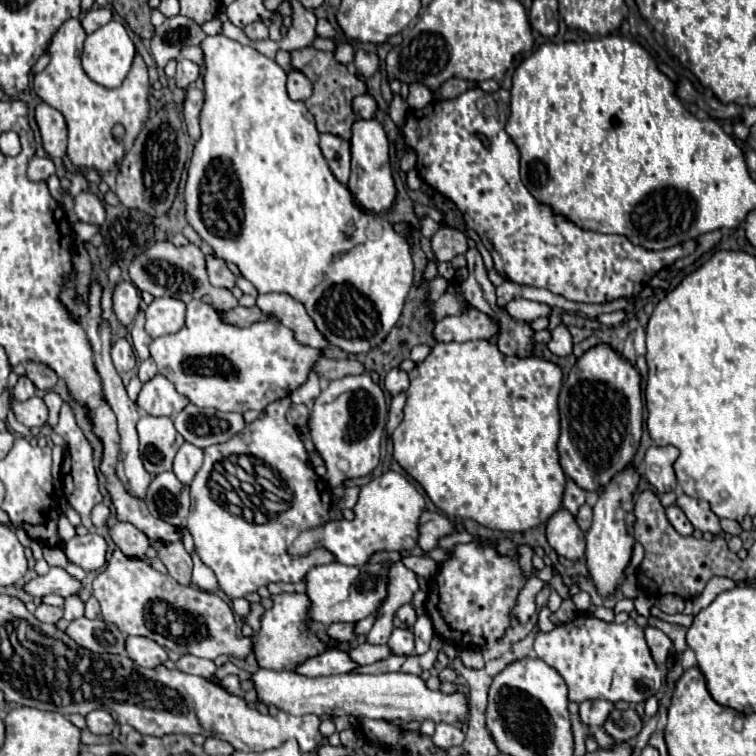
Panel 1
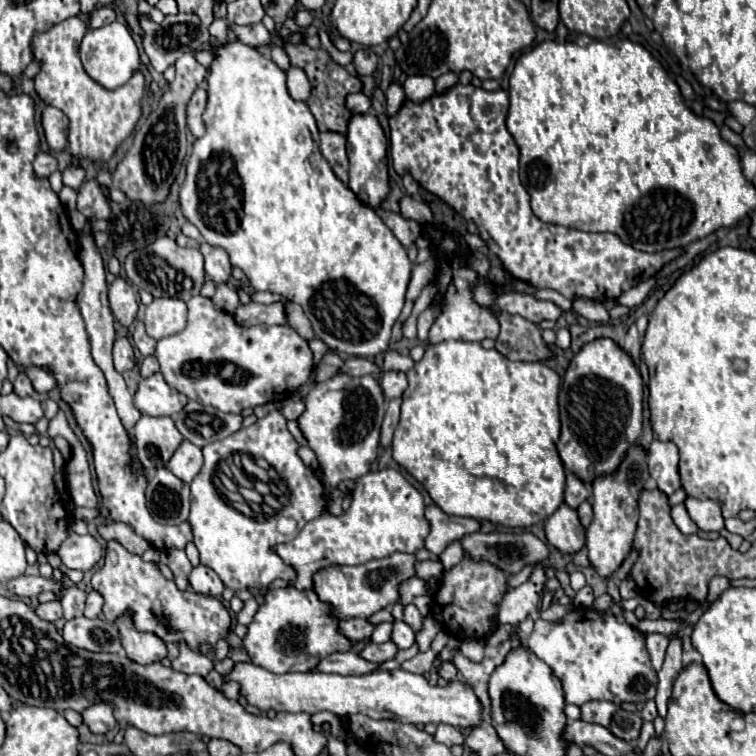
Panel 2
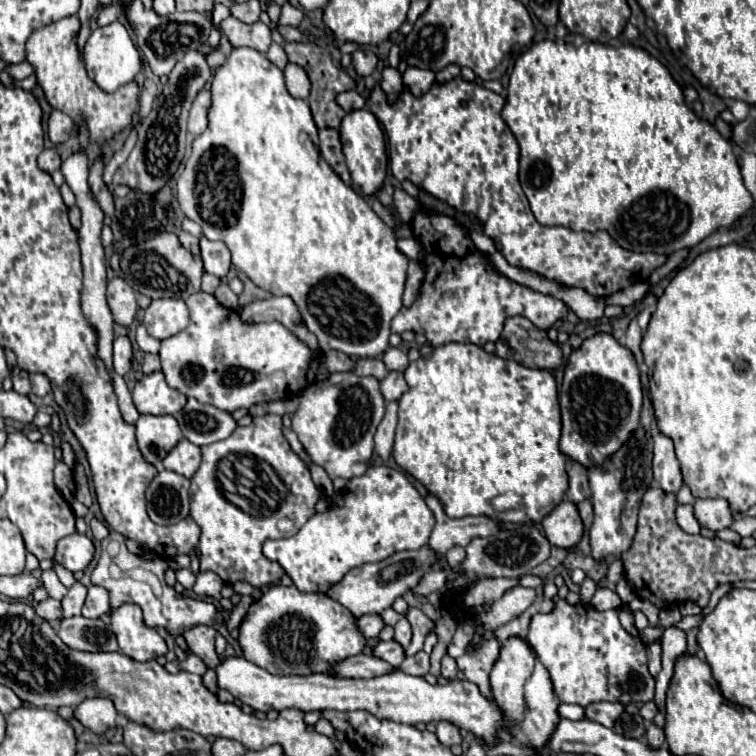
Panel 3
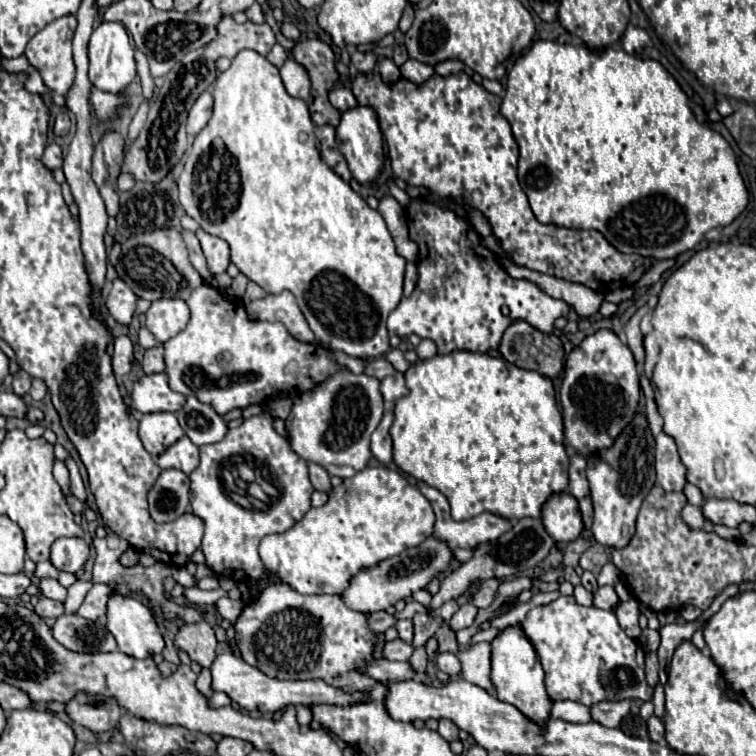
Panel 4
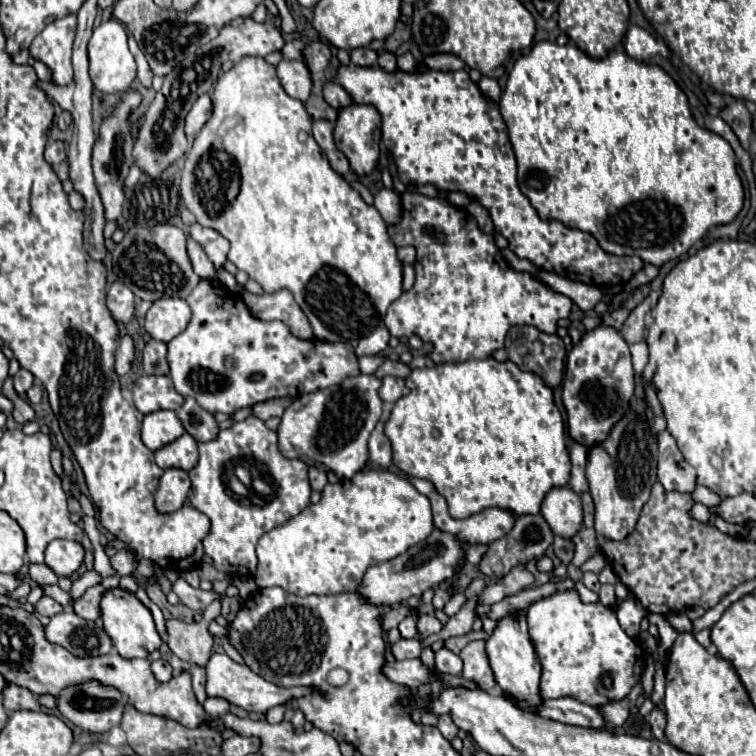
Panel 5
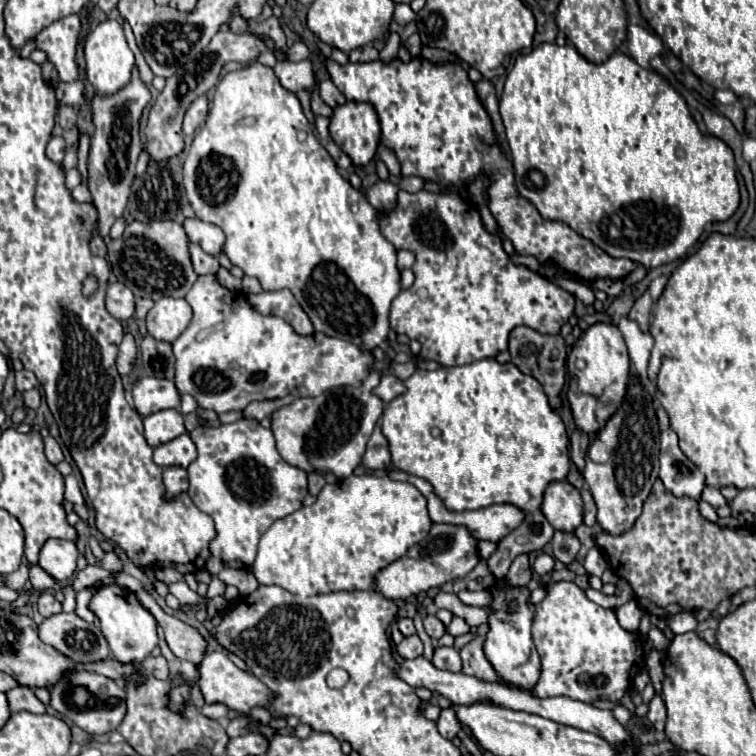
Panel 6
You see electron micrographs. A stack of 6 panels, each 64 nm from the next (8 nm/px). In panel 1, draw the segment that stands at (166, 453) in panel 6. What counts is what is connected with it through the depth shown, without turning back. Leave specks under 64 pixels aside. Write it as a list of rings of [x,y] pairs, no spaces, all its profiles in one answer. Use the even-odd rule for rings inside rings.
[[[184,442],[174,458],[174,474],[182,484],[190,484],[194,474],[200,470],[202,450],[190,442]]]

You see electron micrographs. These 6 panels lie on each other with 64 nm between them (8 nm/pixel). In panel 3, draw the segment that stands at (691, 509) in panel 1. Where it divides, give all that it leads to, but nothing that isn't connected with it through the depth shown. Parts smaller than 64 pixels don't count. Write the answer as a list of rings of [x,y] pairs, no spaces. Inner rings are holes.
[[[706,498],[706,500],[696,500],[694,504],[696,518],[700,526],[708,526],[710,530],[722,530],[728,528],[734,522],[734,514],[728,508],[728,502],[724,498]]]

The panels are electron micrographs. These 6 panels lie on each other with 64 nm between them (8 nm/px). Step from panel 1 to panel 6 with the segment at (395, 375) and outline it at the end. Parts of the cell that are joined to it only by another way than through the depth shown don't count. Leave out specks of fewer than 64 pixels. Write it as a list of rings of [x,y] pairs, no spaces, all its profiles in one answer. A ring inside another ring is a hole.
[[[384,374],[382,378],[380,378],[380,384],[372,390],[384,404],[388,404],[390,400],[394,400],[396,396],[400,396],[402,392],[404,392],[406,388],[404,388],[404,382],[400,380],[400,378],[396,378],[396,376],[392,376],[392,374]]]

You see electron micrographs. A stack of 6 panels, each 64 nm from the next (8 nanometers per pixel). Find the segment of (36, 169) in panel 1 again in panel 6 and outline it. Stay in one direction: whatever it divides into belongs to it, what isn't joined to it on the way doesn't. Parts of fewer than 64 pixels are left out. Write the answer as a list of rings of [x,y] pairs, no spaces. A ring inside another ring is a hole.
[[[54,136],[54,138],[48,142],[46,156],[48,156],[50,160],[54,160],[54,162],[62,162],[62,158],[64,158],[64,146],[66,146],[64,138],[62,138],[62,136]]]

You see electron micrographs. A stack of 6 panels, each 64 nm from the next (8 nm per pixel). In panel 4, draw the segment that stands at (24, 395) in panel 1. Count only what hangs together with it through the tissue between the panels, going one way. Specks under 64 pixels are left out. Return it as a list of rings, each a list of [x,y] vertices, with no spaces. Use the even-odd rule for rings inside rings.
[[[18,370],[18,372],[14,374],[12,388],[14,388],[14,392],[16,392],[18,396],[24,396],[24,394],[30,390],[30,382],[32,382],[32,376],[30,376],[28,372],[24,372],[24,370]]]

